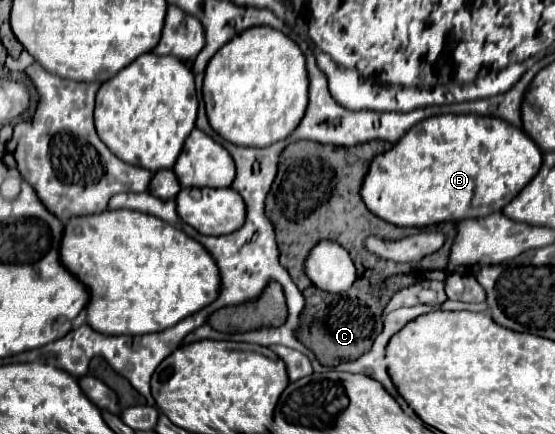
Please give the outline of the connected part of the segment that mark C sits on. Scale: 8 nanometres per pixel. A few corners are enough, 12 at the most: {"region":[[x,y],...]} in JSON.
{"region":[[370,280],[304,292],[296,338],[324,366],[356,360],[382,332]]}

